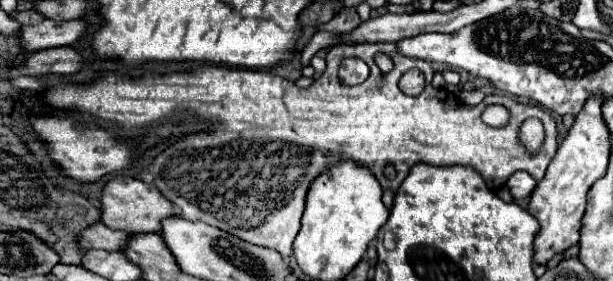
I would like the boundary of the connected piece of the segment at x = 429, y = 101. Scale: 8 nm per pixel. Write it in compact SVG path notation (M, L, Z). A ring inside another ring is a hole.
M394 42L362 43L354 45L334 46L326 56L326 72L314 80L310 88L298 88L294 82L280 78L270 72L258 72L258 70L232 70L224 66L204 66L194 72L178 72L168 76L142 76L138 80L126 78L120 74L110 74L98 84L92 86L58 86L60 76L42 76L40 80L54 84L48 92L44 92L44 100L52 108L64 108L74 110L80 114L90 114L100 120L112 120L118 122L126 130L140 130L150 128L150 124L159 124L173 115L175 110L190 108L192 112L200 114L202 118L212 122L210 132L200 132L186 136L178 142L168 144L168 148L148 166L148 172L154 176L156 188L176 206L180 208L182 216L188 220L200 220L210 226L216 226L228 234L234 234L250 244L266 246L278 250L282 256L292 254L292 242L300 230L300 218L304 212L306 192L310 182L320 174L320 170L327 170L344 158L356 158L362 164L366 162L368 168L376 174L384 190L398 190L402 180L406 178L408 170L418 164L432 164L432 166L472 166L476 168L486 186L492 192L498 192L506 178L510 178L514 172L524 170L528 172L536 182L540 182L546 174L546 168L550 160L554 158L558 150L558 124L550 116L550 112L538 108L538 106L526 106L520 102L514 102L508 96L486 96L486 100L478 106L466 106L452 93L446 93L444 99L438 98L438 90L432 88L432 66L428 62L416 62L416 58L396 58L397 45ZM386 52L394 58L394 70L388 74L382 74L380 68L374 64L374 54ZM346 56L358 56L370 66L370 76L360 86L342 86L338 80L338 62ZM418 68L426 78L426 88L420 96L406 96L398 88L400 76L410 70ZM490 104L502 104L510 112L510 120L502 128L492 128L482 122L482 112ZM536 116L544 122L546 140L540 146L538 152L528 152L520 144L520 126L526 118ZM392 164L396 168L394 178L386 178L382 172L384 166Z

